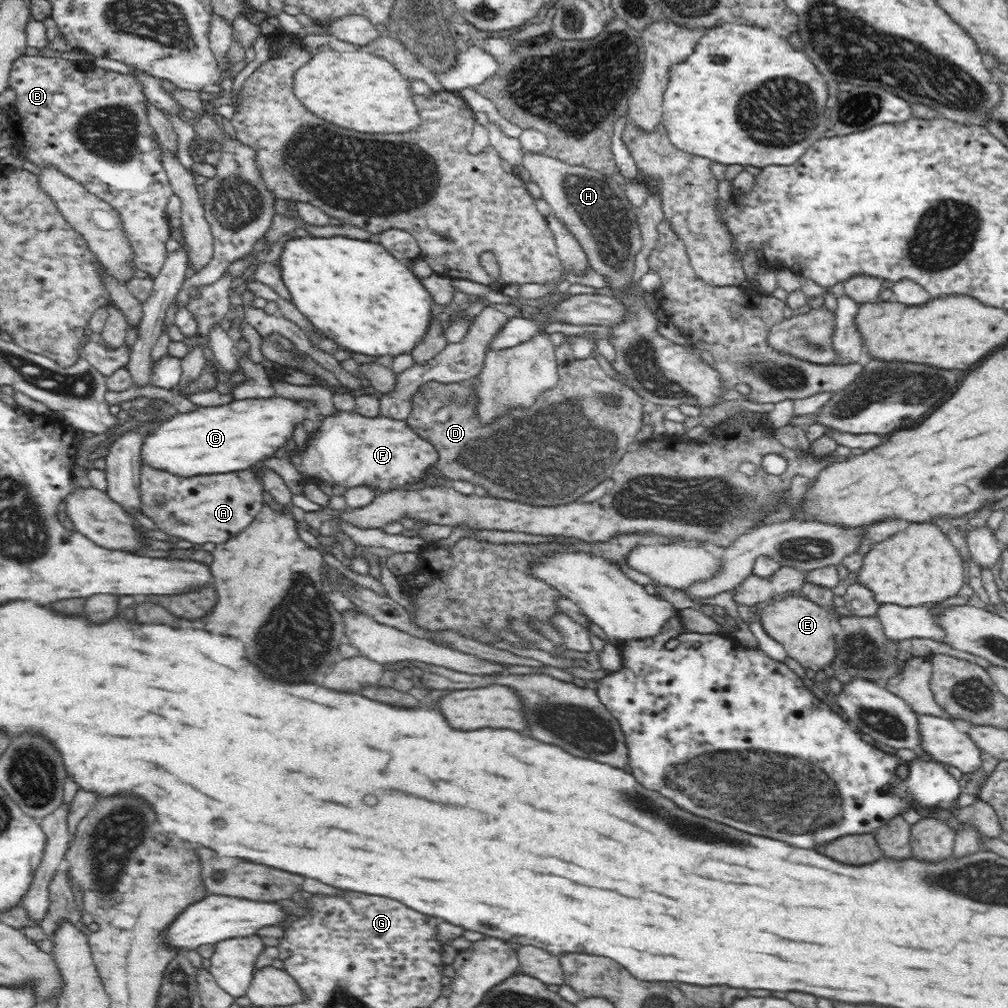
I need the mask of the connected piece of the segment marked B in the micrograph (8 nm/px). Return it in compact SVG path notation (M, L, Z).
M22 55L20 58L16 58L13 61L11 68L10 78L8 80L7 87L13 89L16 94L15 103L12 108L7 111L8 120L11 124L9 130L11 131L14 147L22 155L26 155L29 162L32 162L36 168L44 167L45 165L51 165L56 167L58 171L64 175L73 178L76 182L79 182L97 198L100 198L103 202L110 204L113 210L118 211L120 215L124 234L126 235L131 249L133 250L132 261L135 269L148 274L148 278L154 280L164 264L166 264L166 242L171 238L171 227L169 225L168 214L166 213L167 204L170 197L173 195L172 188L169 183L168 176L163 168L163 162L161 159L161 146L160 142L155 135L153 128L148 124L146 120L146 97L140 90L143 89L131 74L117 73L116 71L104 70L103 67L97 67L96 70L90 66L86 68L78 68L78 64L75 61L67 62L62 57L55 56L32 56Z

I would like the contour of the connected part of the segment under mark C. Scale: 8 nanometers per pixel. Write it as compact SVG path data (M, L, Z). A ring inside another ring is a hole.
M282 396L269 398L247 398L233 400L229 404L216 408L198 408L190 414L178 414L172 420L164 422L152 436L148 436L141 446L141 466L157 469L158 472L172 473L178 477L195 477L207 474L226 474L241 470L251 470L261 466L260 460L272 458L280 448L286 448L286 442L292 438L294 428L308 420L310 412L318 412L318 403L300 399L294 400Z

